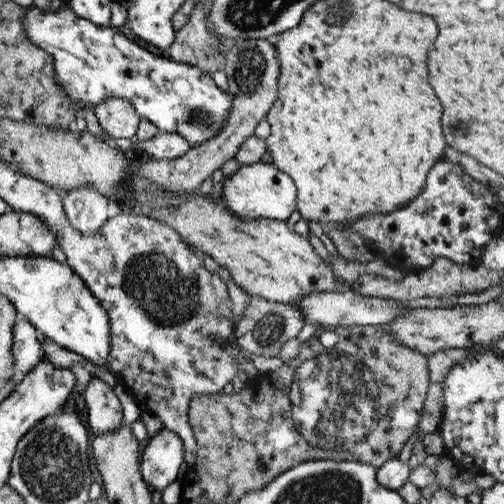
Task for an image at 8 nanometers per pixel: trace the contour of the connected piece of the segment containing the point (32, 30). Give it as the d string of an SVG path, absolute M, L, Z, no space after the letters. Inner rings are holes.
M31 5L25 8L23 29L29 41L41 47L53 57L53 72L64 92L78 104L79 114L82 107L104 102L107 97L121 97L130 103L140 120L151 122L159 131L175 133L185 138L192 146L217 137L221 126L229 117L232 108L232 97L220 90L211 75L204 74L197 67L185 63L173 62L166 55L155 55L119 33L117 27L101 26L78 17L70 8L61 6L57 11L40 11Z

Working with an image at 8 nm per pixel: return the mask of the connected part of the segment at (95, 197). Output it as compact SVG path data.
M91 185L71 189L61 198L64 216L79 233L101 231L107 222L107 199Z

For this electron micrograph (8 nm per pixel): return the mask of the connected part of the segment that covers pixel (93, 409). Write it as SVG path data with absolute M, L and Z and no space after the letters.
M91 377L83 390L87 426L94 435L109 433L121 425L121 405L113 389L100 378Z

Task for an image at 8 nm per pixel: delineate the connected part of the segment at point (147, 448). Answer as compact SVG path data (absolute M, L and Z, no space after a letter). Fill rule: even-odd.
M162 427L142 443L140 456L141 479L155 489L163 490L175 481L177 470L183 464L183 445L177 434Z

